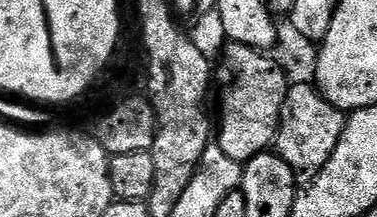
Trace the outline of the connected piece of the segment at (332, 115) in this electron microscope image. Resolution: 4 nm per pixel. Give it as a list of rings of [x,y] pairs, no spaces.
[[[310,82],[299,83],[287,92],[287,105],[283,109],[283,122],[273,147],[278,155],[300,176],[314,177],[333,157],[333,149],[341,141],[347,127],[348,116],[332,105]]]

